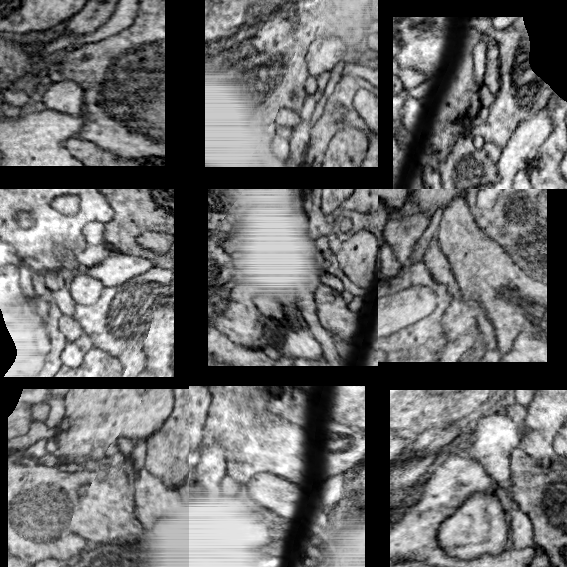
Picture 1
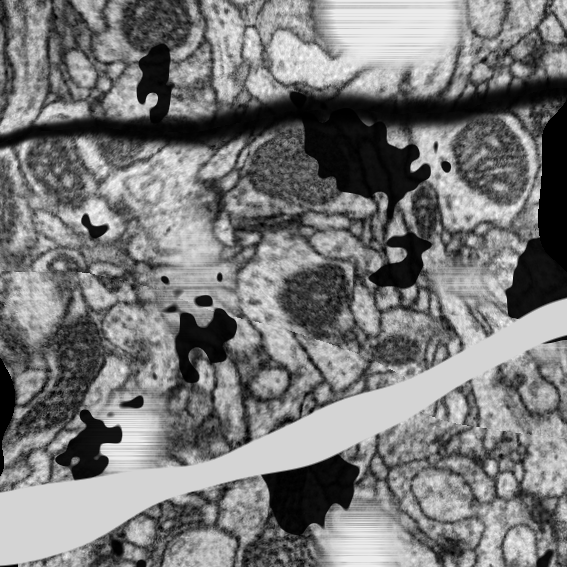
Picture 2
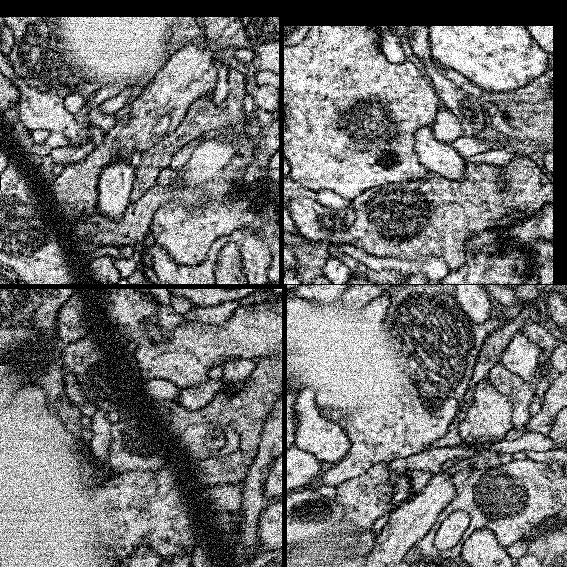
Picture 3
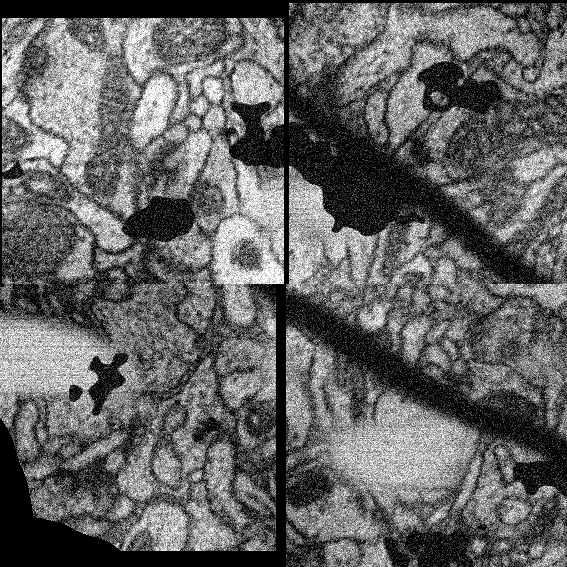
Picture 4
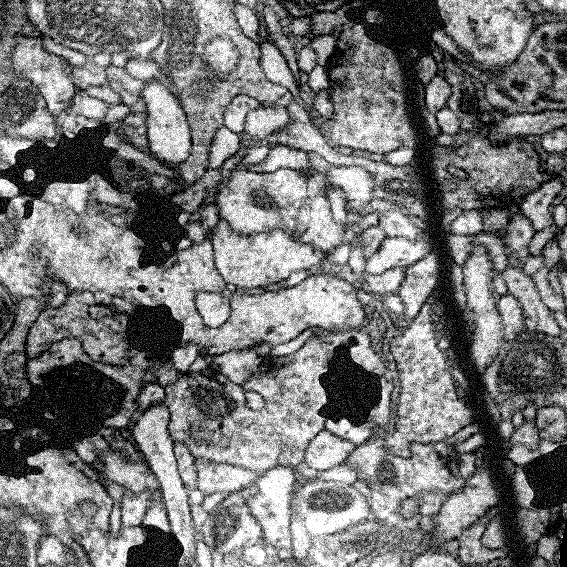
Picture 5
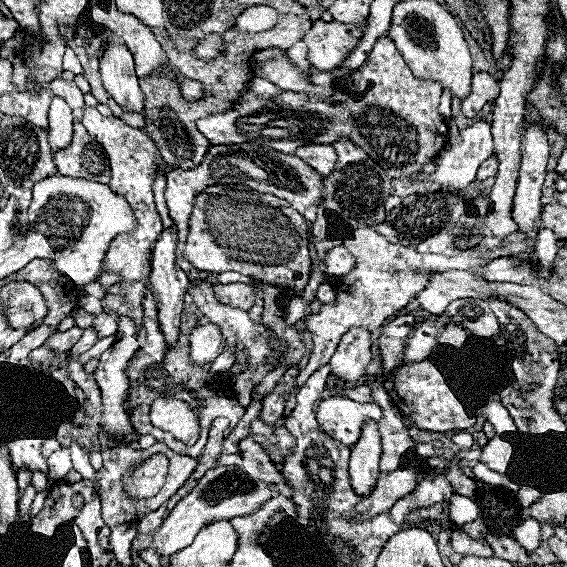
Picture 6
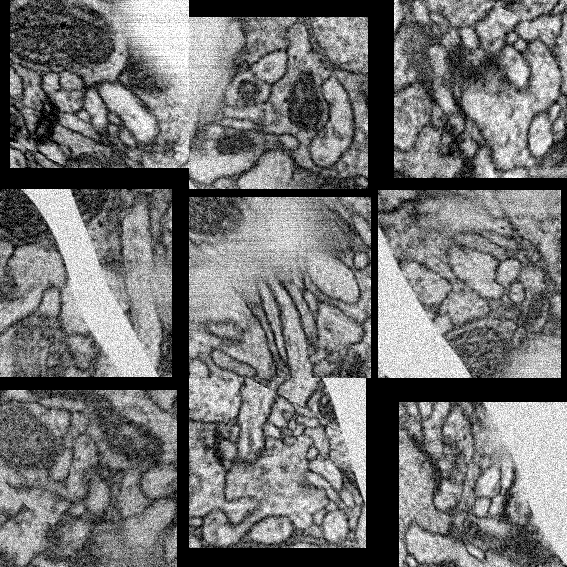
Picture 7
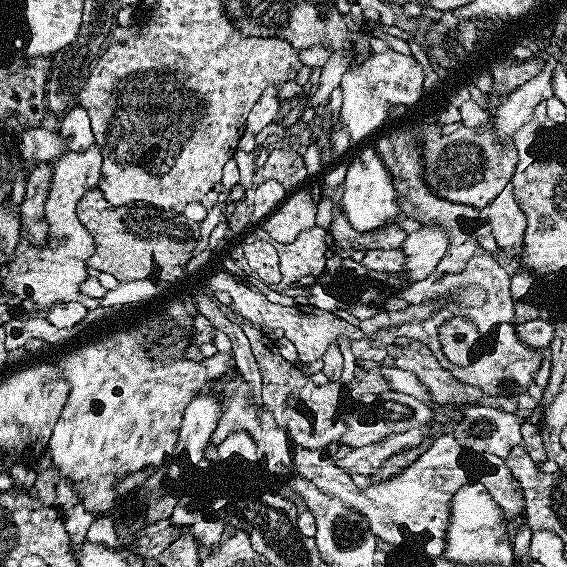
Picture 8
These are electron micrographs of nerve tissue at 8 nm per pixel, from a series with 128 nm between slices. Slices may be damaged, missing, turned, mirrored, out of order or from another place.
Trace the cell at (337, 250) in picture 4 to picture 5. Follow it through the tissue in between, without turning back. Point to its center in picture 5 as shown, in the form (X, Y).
(511, 316)

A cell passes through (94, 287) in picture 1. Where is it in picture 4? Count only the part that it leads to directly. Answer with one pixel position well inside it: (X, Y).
(412, 280)

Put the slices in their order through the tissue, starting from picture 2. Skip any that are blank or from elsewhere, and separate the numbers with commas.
2, 6, 4, 7, 5, 3, 8, 1

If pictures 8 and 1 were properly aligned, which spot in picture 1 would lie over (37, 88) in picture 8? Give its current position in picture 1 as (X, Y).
(33, 62)

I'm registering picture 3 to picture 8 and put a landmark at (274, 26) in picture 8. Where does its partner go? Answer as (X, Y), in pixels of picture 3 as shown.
(264, 25)

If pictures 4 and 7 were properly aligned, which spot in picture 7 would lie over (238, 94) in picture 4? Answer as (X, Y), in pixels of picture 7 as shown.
(21, 89)

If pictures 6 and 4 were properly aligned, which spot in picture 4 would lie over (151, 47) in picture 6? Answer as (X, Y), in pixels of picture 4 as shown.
(118, 55)

